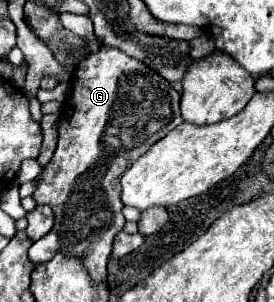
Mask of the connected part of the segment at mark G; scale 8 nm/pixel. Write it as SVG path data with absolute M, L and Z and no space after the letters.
M102 46L96 54L92 54L76 68L72 90L64 100L60 114L64 118L58 124L58 146L50 164L44 168L34 192L38 204L52 206L56 222L44 238L36 240L30 246L28 256L34 264L40 264L42 260L54 258L54 254L60 250L66 254L76 254L84 258L84 266L88 268L90 276L96 282L102 282L106 280L106 262L112 250L112 240L124 228L120 176L130 168L130 162L138 160L150 150L152 144L156 144L170 130L184 122L180 114L180 94L156 70L142 66L142 62L130 58L128 54L122 54L122 50Z

